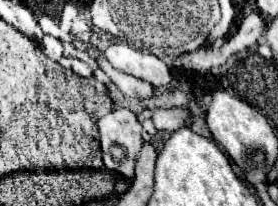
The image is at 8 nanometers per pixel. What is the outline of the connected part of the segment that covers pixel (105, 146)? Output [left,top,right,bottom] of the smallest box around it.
[97,109,143,179]

